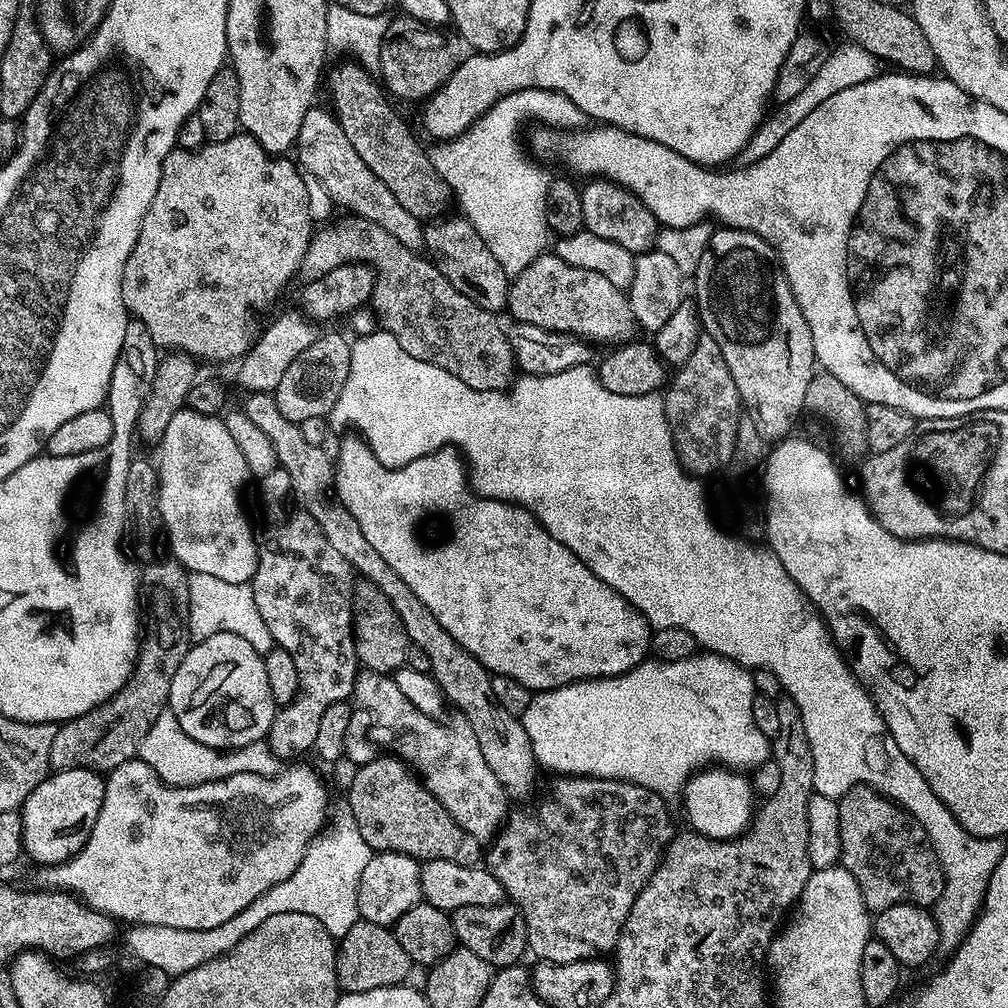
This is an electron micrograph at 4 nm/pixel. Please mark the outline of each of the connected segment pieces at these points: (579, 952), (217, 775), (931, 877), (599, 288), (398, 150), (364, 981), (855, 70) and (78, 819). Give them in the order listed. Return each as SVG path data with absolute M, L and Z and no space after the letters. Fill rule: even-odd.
M560 774L553 780L556 781L549 786L548 796L542 797L533 808L513 807L507 813L506 819L500 825L494 839L487 845L486 867L489 872L494 874L494 878L498 878L498 882L504 888L505 897L515 904L524 916L526 934L528 935L528 952L531 955L536 955L537 961L549 960L555 964L565 964L566 962L590 960L601 954L611 953L615 949L620 940L620 932L628 920L628 915L638 894L644 889L656 867L660 865L666 846L672 843L674 829L672 829L672 816L668 813L669 801L656 792L650 791L649 788L632 784L628 780L603 780L597 776Z
M169 707L164 708L158 718L154 718L150 730L146 730L146 738L142 738L140 743L138 759L146 762L146 766L158 774L162 783L169 784L171 788L189 788L242 773L273 776L280 768L279 757L272 751L267 739L231 750L202 746L202 742L194 742L194 738L190 738L186 730L178 726L178 718L174 718Z
M852 788L840 797L838 803L838 822L842 825L840 864L854 874L854 882L858 882L862 890L869 913L875 914L899 904L935 905L944 889L944 867L940 865L940 859L934 854L932 843L926 838L926 830L922 830L920 823L872 788Z
M555 254L539 256L522 274L511 277L508 286L508 302L506 312L513 317L513 321L529 324L530 326L542 326L546 330L558 330L569 332L575 336L583 336L590 342L596 340L616 340L612 342L624 342L634 329L630 302L625 289L614 286L614 282L602 278L602 274L594 274L594 270L582 270L582 266L570 266L570 262L562 262Z
M354 63L336 64L333 68L331 65L327 69L326 88L328 84L328 92L332 95L331 111L346 133L350 146L358 150L358 158L366 162L368 169L382 181L386 190L390 190L390 194L394 194L394 198L398 198L405 210L410 210L410 214L422 222L427 221L441 213L448 200L450 202L446 182L438 170L434 170L426 148L416 141L403 118L392 109L393 101L386 95L381 81L373 73L372 77L363 63Z
M358 919L354 926L338 940L336 950L336 973L338 982L344 992L365 992L382 990L386 986L403 984L414 971L410 954L402 950L398 938L391 927L375 924L369 920Z
M851 42L843 43L829 51L826 62L822 62L818 74L814 74L814 78L810 78L810 82L806 82L805 88L795 98L790 98L790 102L773 107L773 112L771 109L765 115L757 126L755 134L746 142L746 146L737 156L732 157L730 164L733 169L754 166L754 162L762 162L762 158L766 158L766 154L770 154L770 150L775 150L778 147L778 142L782 142L782 138L786 138L786 134L790 134L790 130L794 130L794 126L798 126L798 122L802 122L802 118L806 118L806 114L818 110L818 106L822 106L822 102L826 102L826 98L839 94L842 90L850 90L850 86L858 86L878 75L878 68L876 68L878 61L875 56L862 50L862 46Z
M75 768L65 772L53 771L24 799L20 817L24 830L24 852L40 866L62 864L76 856L86 846L98 810L102 810L105 777L88 768Z

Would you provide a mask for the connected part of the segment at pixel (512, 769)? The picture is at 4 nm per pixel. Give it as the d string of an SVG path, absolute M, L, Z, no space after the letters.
M249 391L245 396L242 410L246 414L246 418L250 418L250 422L254 422L270 438L271 444L274 445L277 465L284 468L286 474L290 474L291 499L295 503L297 500L300 503L297 505L303 511L308 512L310 518L314 518L314 522L318 522L318 526L322 526L322 534L326 534L326 542L330 542L330 546L334 546L334 550L338 550L338 554L342 554L342 558L346 558L346 562L350 562L353 573L357 577L363 578L367 583L378 586L378 590L382 590L382 594L386 596L390 606L394 606L398 618L402 618L402 626L406 626L406 634L411 647L422 650L422 654L426 654L426 658L430 658L430 675L436 680L443 692L445 701L449 705L456 704L457 710L464 715L464 720L468 723L467 731L478 742L478 746L482 750L482 758L486 758L486 766L490 766L490 770L494 770L494 778L498 778L505 793L520 794L528 791L536 780L536 772L538 773L534 750L530 746L530 738L526 738L523 723L514 714L506 714L506 710L502 710L502 706L496 704L492 689L492 673L482 666L482 662L478 662L478 658L474 658L474 654L470 654L457 640L450 638L450 634L446 634L446 626L442 626L442 622L438 622L438 618L434 618L430 606L426 606L426 602L422 602L422 598L418 598L418 594L414 594L414 590L410 590L410 586L406 586L406 582L402 582L402 578L398 578L394 566L389 566L386 558L382 558L382 554L378 554L378 550L374 550L374 546L370 546L366 534L362 534L362 526L358 526L354 514L350 514L350 510L346 510L346 506L340 501L340 496L336 492L336 469L333 457L327 456L327 451L324 448L310 446L310 442L306 442L306 437L302 434L299 424L290 422L290 418L286 418L286 414L282 414L282 410L278 410L278 402L272 392Z

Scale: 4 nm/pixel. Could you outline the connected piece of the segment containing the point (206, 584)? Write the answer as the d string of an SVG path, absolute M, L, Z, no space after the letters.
M191 573L188 577L190 586L190 632L194 642L202 641L212 634L232 633L243 638L260 655L267 655L275 647L270 630L258 613L254 603L254 594L249 583L238 584L223 582L210 574Z

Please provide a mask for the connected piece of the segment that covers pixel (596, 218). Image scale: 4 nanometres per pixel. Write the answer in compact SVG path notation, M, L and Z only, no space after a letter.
M592 178L588 185L580 188L582 198L582 218L584 228L590 234L598 234L598 238L606 238L606 242L618 242L626 250L634 254L649 251L655 245L658 225L654 214L635 194L615 180Z

